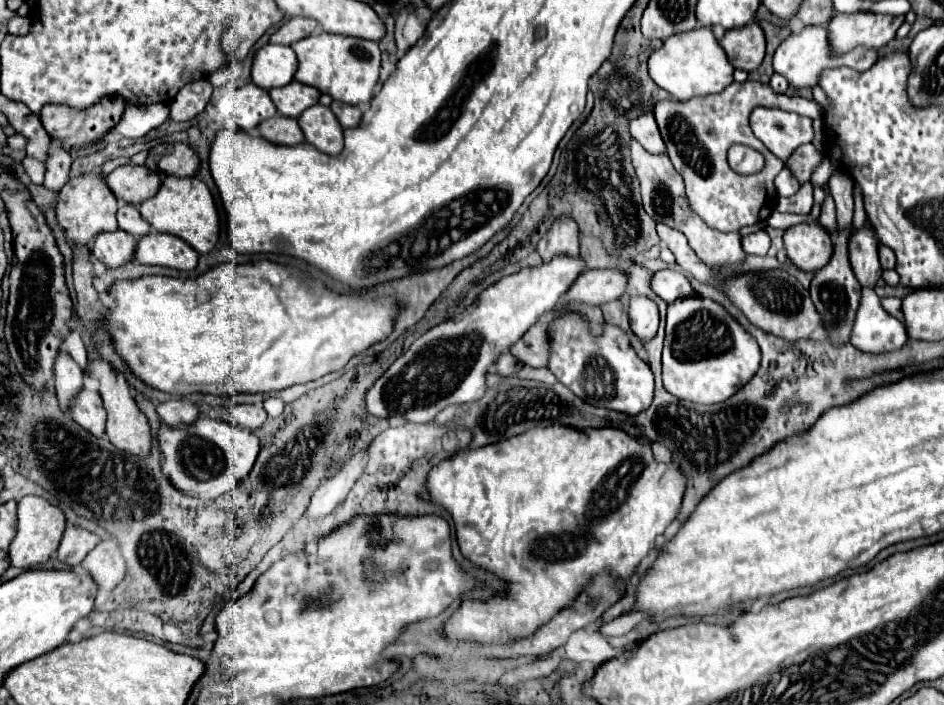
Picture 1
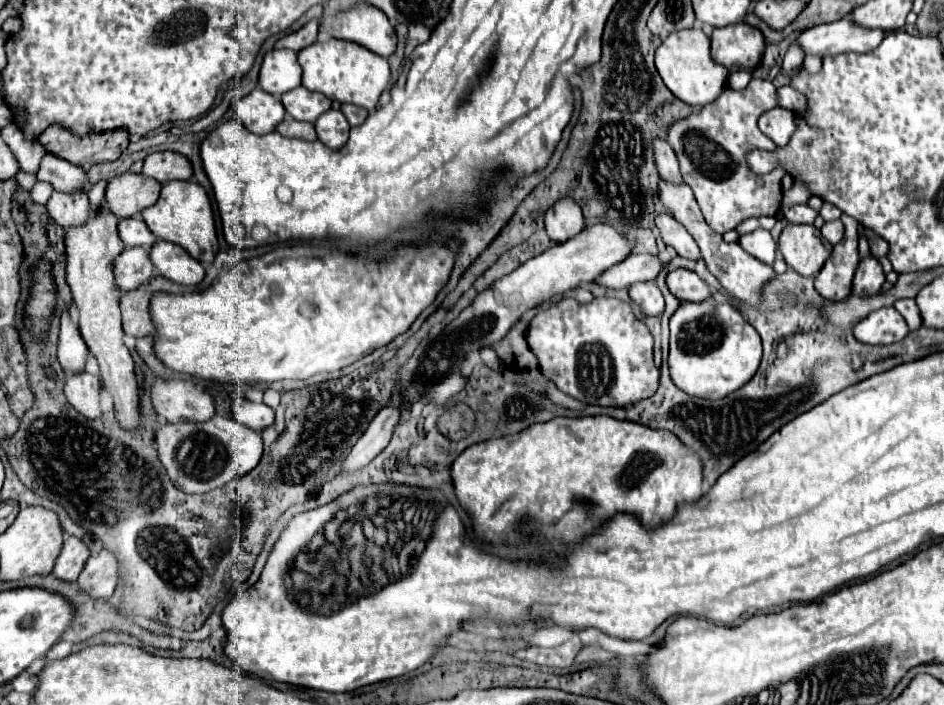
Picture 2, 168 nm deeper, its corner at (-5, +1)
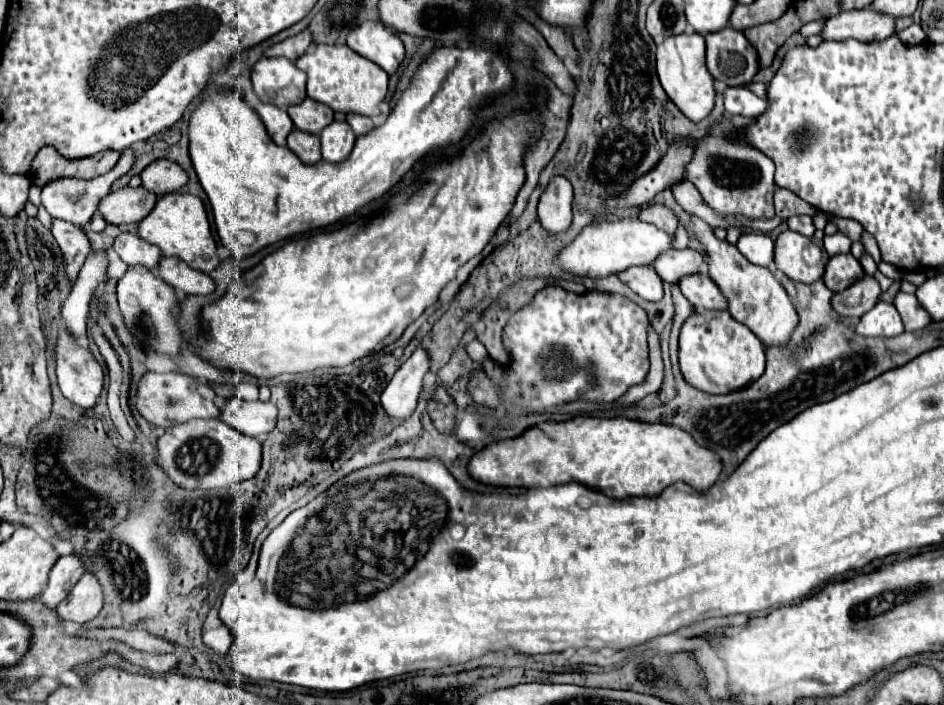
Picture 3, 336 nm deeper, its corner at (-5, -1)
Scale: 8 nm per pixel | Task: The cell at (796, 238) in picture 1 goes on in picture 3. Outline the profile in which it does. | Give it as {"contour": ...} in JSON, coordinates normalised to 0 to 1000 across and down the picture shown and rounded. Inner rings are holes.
{"contour":[[[837,325],[824,333],[820,370],[822,379],[839,399],[862,401],[873,390],[871,353],[862,345],[860,336],[847,333]]]}

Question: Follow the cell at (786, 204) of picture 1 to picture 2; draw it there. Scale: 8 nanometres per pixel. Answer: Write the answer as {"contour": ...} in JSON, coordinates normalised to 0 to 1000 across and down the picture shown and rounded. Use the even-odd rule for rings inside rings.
{"contour":[[[841,291],[837,296],[831,299],[831,308],[835,316],[843,316],[843,319],[860,319],[864,311],[864,299],[858,296],[856,291]]]}

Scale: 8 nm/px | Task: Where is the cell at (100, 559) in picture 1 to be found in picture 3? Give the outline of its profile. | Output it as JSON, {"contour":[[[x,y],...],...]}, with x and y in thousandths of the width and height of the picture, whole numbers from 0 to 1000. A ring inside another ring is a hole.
{"contour":[[[91,810],[83,821],[83,827],[74,838],[74,844],[59,864],[68,881],[93,884],[106,870],[108,858],[110,858],[108,830],[100,813]]]}

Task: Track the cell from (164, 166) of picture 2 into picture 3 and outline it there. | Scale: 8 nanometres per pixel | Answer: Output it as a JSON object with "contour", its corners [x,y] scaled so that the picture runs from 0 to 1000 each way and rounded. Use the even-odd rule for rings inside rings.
{"contour":[[[165,226],[150,245],[150,265],[165,277],[182,274],[199,260],[197,243],[182,226]]]}

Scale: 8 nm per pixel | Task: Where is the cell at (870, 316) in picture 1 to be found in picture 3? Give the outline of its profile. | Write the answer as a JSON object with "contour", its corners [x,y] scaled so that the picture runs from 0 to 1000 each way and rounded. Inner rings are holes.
{"contour":[[[930,427],[926,438],[913,447],[907,472],[913,478],[949,478],[958,472],[958,461],[945,430]]]}

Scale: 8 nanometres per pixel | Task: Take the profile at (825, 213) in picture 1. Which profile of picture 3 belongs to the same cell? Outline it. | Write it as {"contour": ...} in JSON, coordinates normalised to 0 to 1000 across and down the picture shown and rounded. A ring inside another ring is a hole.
{"contour":[[[883,330],[883,333],[873,336],[873,353],[877,356],[879,365],[888,362],[888,359],[898,359],[900,348],[903,348],[903,342],[894,330]]]}

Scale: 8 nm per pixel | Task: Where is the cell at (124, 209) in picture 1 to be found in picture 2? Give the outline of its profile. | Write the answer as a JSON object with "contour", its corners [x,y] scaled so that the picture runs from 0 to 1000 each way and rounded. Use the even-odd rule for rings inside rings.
{"contour":[[[138,308],[129,311],[125,316],[125,333],[131,342],[131,350],[161,350],[165,345],[163,330],[155,322],[155,316],[148,308]]]}

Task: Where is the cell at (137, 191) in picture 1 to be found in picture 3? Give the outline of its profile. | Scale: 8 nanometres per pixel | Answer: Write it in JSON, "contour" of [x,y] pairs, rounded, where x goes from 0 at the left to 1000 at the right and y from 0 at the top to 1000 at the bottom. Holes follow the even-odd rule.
{"contour":[[[129,265],[123,271],[117,271],[104,291],[106,305],[112,311],[112,316],[129,319],[129,316],[148,316],[165,291],[165,277],[161,271],[155,271],[148,265]]]}

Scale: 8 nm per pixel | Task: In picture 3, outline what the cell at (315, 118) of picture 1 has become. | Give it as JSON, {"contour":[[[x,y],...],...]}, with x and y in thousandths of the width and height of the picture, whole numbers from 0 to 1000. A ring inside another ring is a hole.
{"contour":[[[352,172],[339,189],[341,226],[350,228],[350,231],[364,228],[371,220],[375,200],[377,200],[377,191],[367,172]]]}

